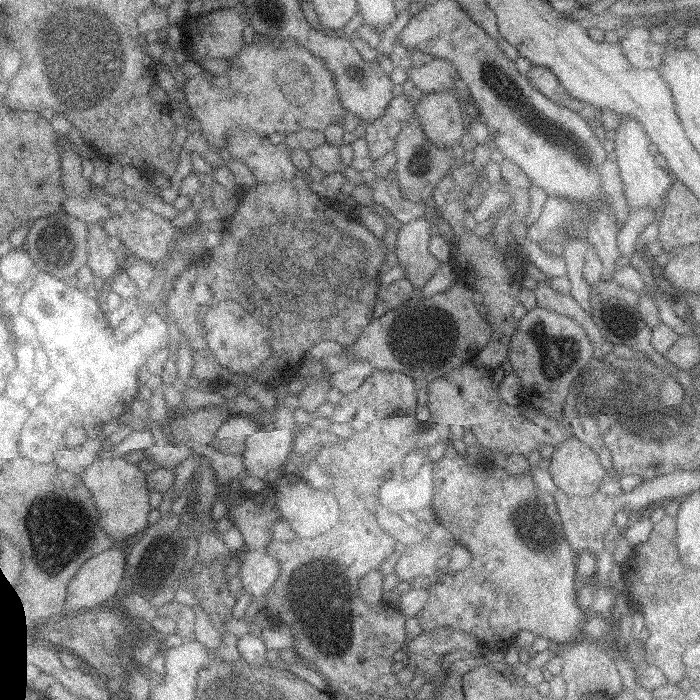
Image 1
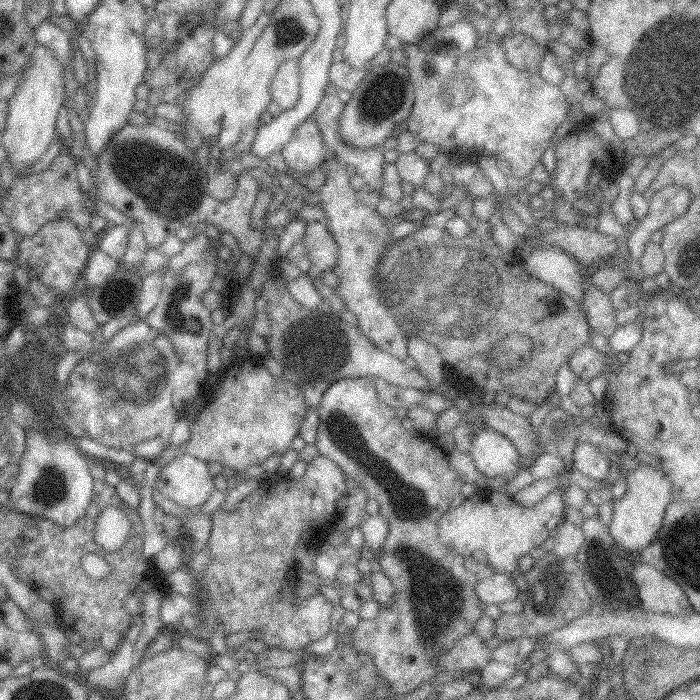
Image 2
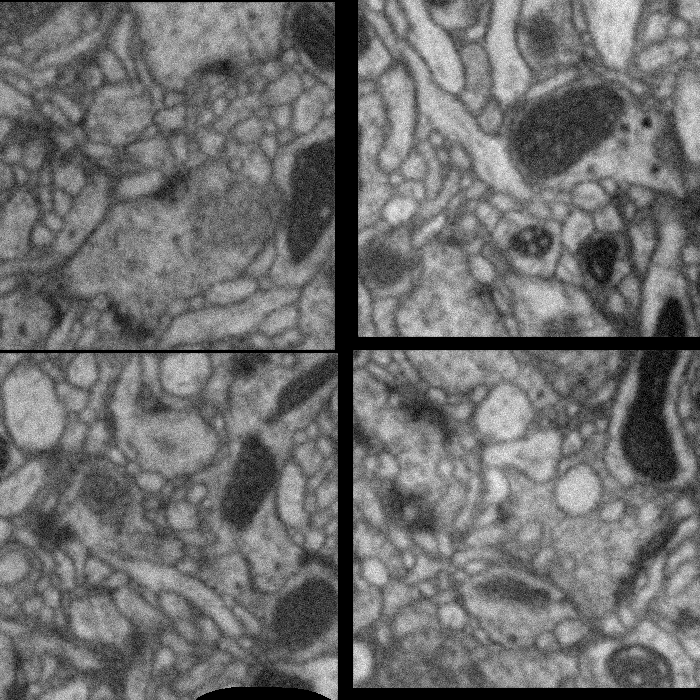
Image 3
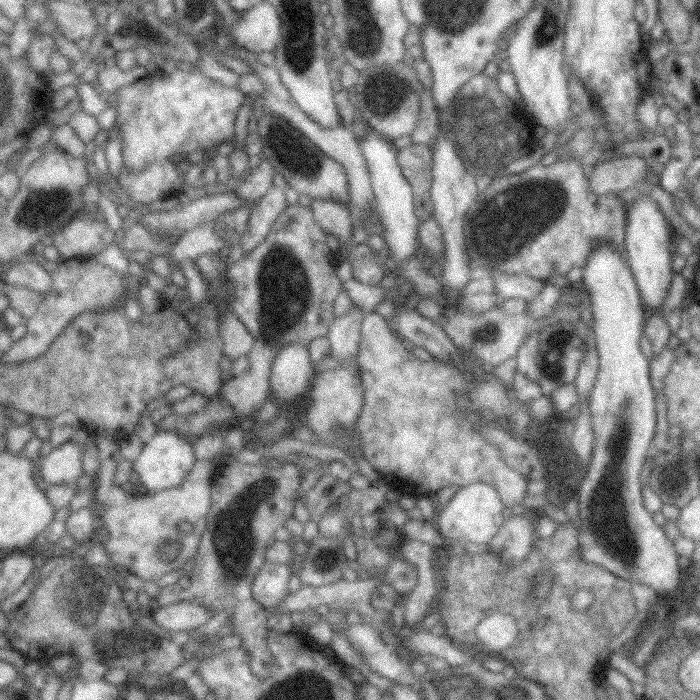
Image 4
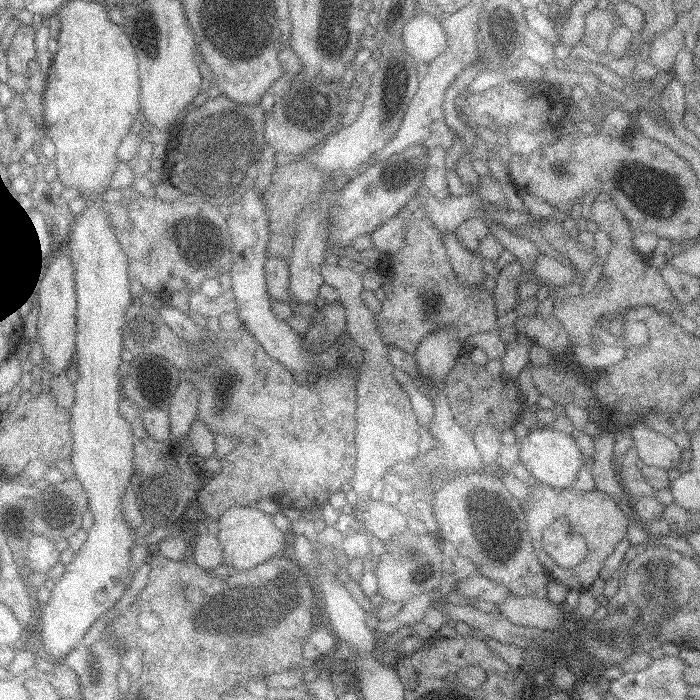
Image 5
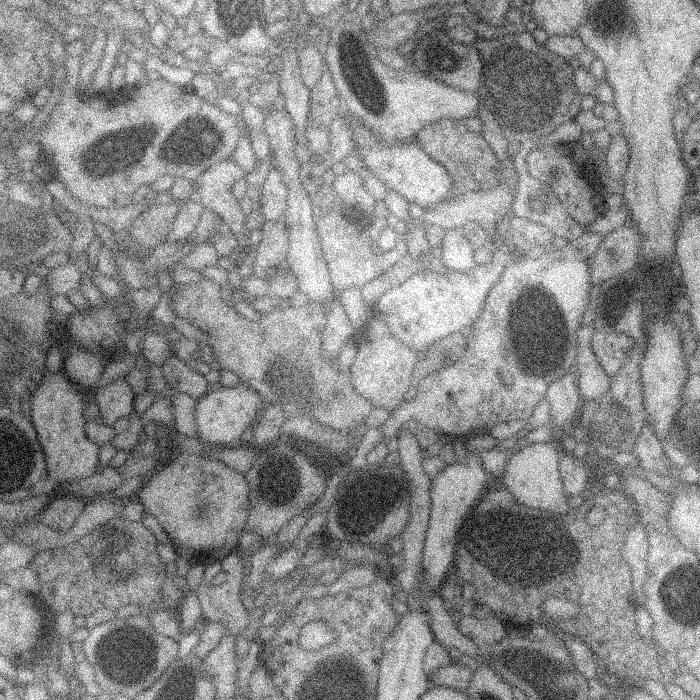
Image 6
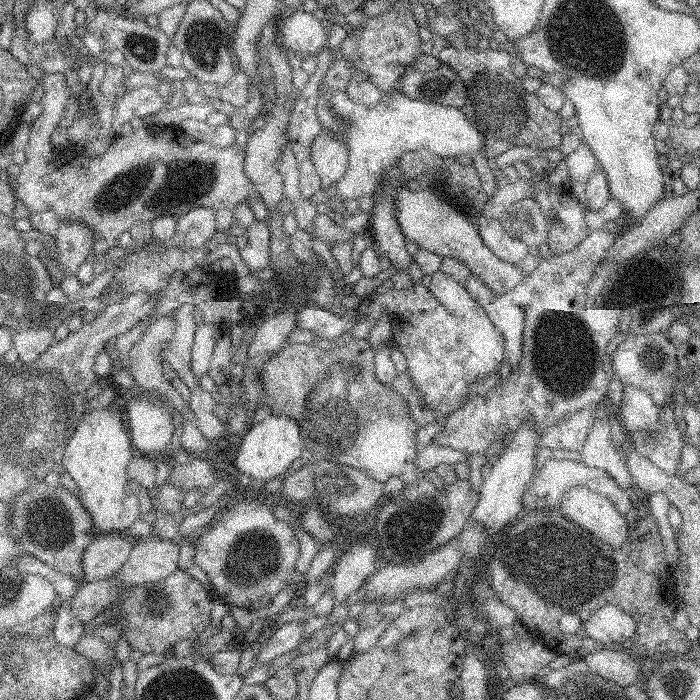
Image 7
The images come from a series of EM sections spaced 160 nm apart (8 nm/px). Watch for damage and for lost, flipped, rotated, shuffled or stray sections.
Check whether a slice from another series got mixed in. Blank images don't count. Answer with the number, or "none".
none

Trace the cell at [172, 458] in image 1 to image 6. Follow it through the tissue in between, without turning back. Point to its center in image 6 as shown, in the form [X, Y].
[118, 401]

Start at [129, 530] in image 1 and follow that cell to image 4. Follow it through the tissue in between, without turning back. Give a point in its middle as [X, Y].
[18, 511]

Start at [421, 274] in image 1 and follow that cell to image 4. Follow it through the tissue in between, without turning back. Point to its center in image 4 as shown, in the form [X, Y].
[335, 218]

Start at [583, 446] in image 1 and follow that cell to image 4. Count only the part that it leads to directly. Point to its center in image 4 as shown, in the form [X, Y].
[475, 516]

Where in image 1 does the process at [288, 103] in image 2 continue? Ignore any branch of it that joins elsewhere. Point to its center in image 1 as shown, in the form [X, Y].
[439, 76]

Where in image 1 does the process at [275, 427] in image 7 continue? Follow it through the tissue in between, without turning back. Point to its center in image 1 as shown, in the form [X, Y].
[269, 446]

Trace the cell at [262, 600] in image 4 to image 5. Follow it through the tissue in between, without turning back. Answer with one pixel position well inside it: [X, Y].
[476, 589]

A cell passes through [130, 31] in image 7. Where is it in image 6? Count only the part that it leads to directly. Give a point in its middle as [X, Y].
[181, 2]

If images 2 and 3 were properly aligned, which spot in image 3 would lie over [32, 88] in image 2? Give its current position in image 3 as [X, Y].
[692, 54]

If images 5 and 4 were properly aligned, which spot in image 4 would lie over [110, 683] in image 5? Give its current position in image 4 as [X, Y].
[630, 650]

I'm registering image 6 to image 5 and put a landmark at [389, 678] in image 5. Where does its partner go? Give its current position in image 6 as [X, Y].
[395, 627]

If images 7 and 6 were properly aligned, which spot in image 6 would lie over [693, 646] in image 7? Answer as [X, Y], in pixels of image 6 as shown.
[642, 633]

